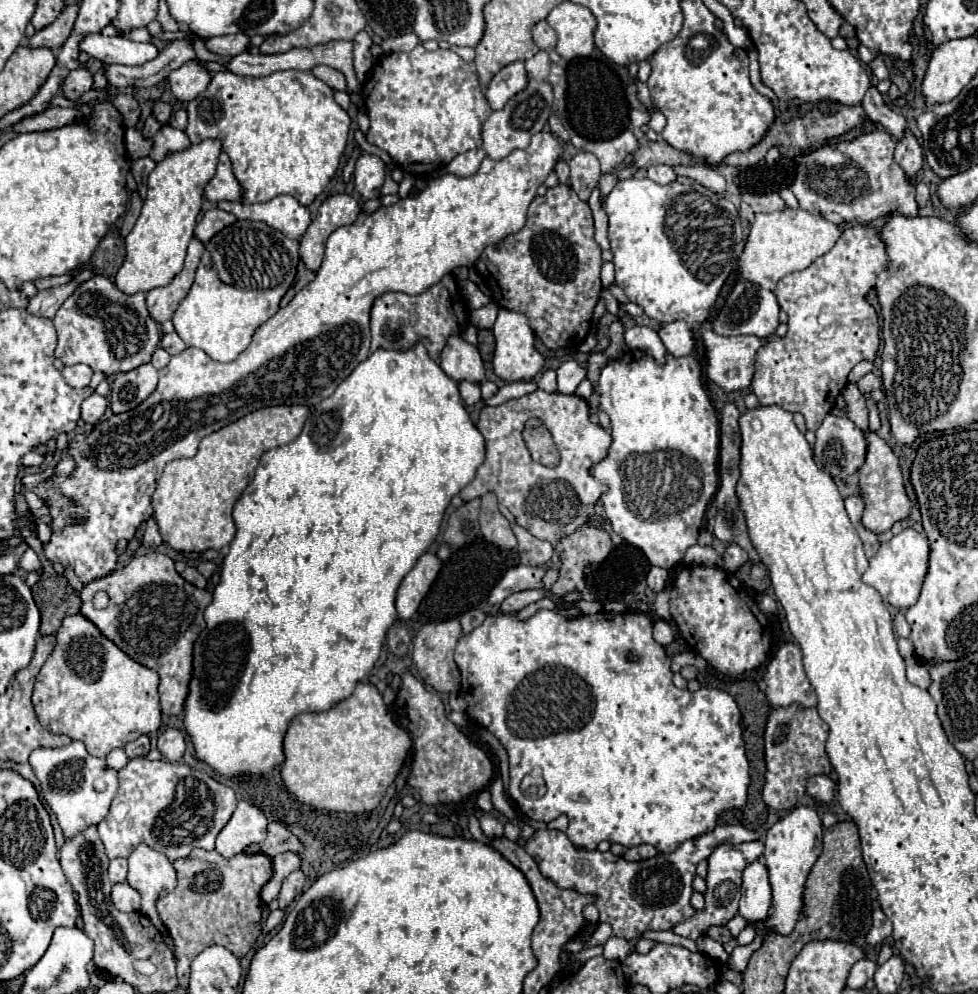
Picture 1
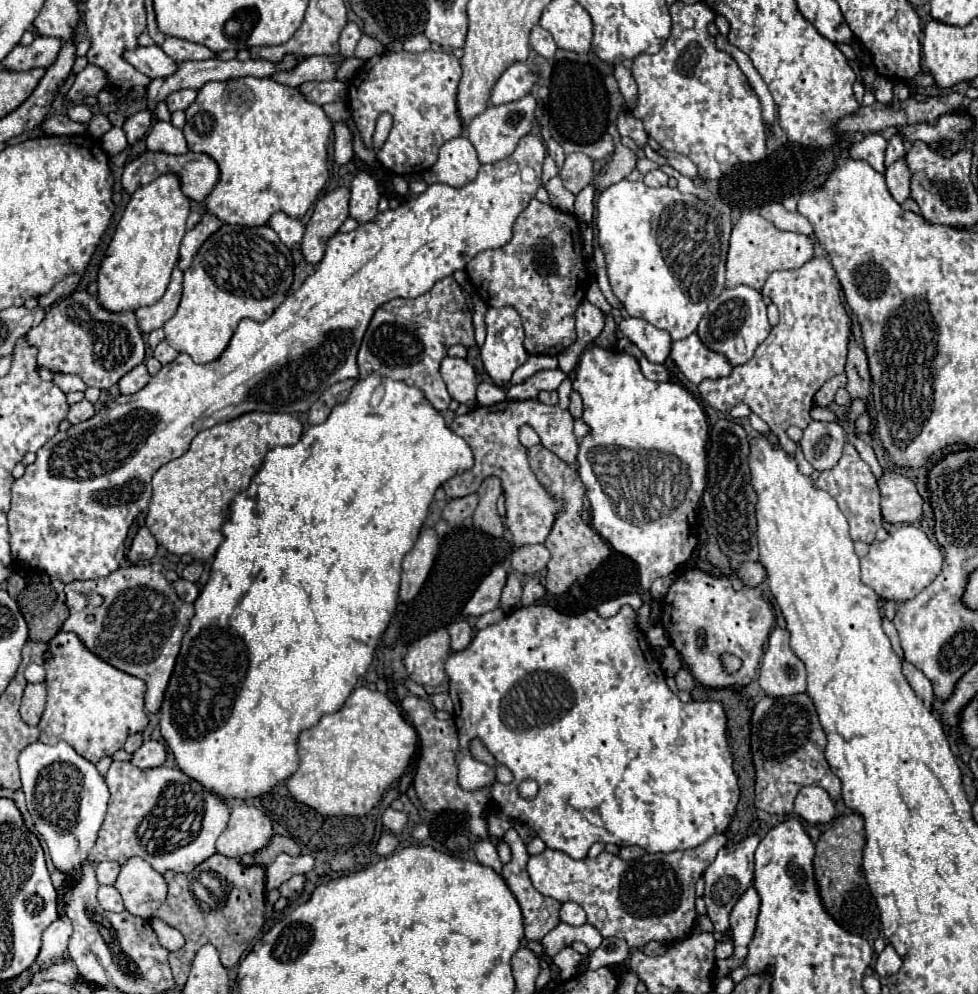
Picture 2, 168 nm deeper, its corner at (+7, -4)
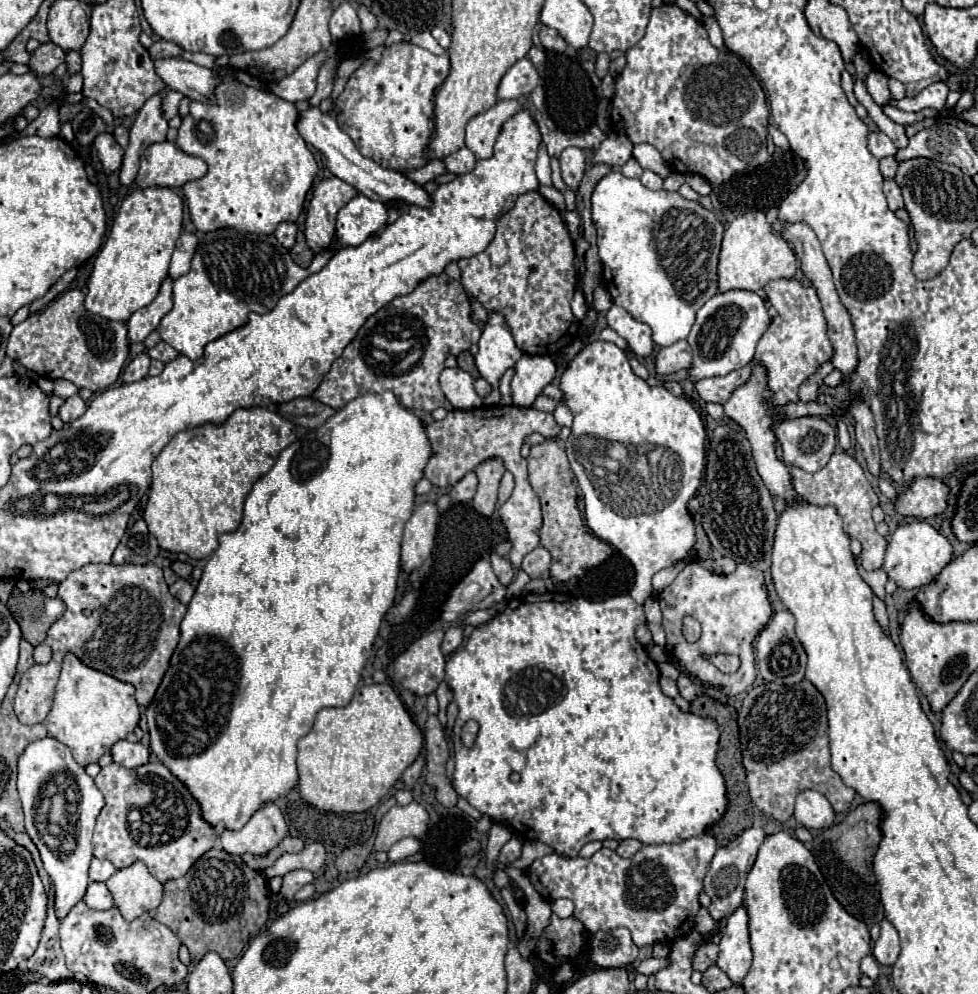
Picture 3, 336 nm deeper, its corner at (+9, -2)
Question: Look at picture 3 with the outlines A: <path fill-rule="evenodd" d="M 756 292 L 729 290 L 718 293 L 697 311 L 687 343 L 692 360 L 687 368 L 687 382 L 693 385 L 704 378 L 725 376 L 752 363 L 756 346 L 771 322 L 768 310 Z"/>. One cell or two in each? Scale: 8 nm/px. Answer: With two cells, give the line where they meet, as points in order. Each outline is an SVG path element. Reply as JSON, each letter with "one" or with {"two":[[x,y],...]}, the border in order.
{"A":"one"}

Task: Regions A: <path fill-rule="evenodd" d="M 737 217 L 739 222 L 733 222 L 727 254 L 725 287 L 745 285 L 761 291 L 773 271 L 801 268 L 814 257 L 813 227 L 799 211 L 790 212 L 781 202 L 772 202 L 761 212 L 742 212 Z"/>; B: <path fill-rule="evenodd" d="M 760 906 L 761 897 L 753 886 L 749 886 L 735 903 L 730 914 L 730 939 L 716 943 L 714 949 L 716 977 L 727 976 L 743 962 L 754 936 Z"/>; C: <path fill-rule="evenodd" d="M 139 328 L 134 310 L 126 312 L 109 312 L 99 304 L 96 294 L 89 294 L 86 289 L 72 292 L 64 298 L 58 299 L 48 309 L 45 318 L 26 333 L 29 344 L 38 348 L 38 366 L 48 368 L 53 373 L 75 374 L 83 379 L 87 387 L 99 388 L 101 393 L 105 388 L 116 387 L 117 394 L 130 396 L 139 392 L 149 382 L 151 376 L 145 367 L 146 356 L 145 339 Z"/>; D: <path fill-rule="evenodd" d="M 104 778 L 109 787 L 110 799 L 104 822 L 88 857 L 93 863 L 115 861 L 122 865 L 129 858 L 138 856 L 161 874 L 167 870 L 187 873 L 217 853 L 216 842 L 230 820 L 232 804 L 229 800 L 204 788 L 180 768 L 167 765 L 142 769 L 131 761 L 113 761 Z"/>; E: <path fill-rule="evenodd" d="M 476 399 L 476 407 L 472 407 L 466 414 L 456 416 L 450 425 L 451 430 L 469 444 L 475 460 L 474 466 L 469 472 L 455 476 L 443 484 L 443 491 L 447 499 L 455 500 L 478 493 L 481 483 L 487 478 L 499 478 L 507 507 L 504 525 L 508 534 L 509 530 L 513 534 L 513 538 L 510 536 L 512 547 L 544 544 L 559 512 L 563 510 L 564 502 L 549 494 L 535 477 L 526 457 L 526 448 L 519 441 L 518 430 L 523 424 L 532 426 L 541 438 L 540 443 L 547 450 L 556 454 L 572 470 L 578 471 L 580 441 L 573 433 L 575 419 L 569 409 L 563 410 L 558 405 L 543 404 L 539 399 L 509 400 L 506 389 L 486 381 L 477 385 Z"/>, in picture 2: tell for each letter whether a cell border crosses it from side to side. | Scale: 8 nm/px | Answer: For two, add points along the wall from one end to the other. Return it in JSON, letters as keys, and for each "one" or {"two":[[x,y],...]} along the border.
{"A":{"two":[[760,213],[783,230],[799,231],[811,236]]},"B":{"two":[[731,938],[733,943],[732,954],[725,959],[716,959]]},"C":{"two":[[143,363],[139,363],[127,371],[118,380],[116,386]]},"D":"one","E":{"two":[[508,399],[503,399],[491,405],[477,405]]}}

